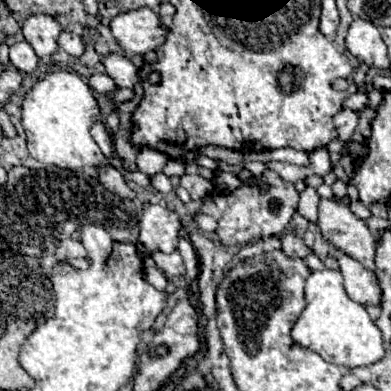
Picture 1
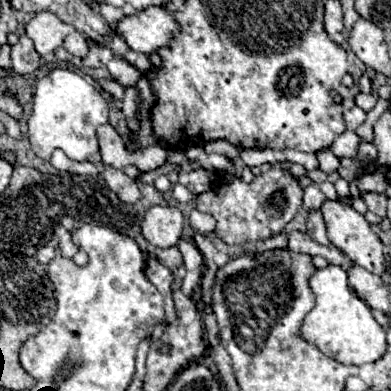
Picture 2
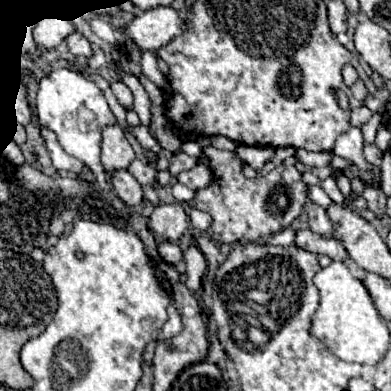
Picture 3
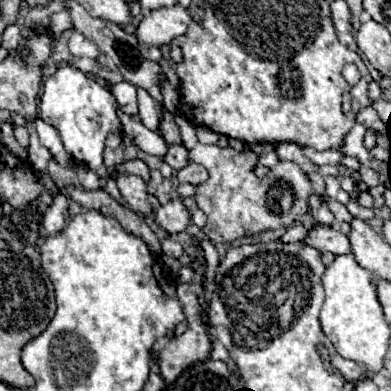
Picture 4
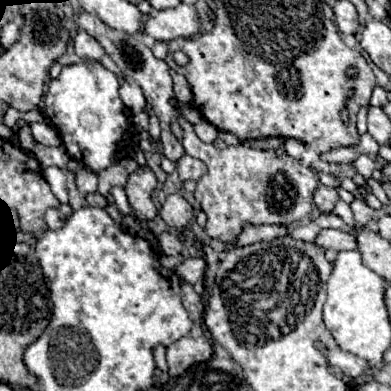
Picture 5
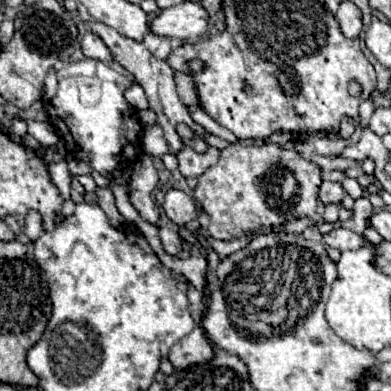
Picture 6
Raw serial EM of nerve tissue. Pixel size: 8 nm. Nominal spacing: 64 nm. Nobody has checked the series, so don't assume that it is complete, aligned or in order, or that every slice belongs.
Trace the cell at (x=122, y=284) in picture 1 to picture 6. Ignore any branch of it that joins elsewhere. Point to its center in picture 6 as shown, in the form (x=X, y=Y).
(x=117, y=311)

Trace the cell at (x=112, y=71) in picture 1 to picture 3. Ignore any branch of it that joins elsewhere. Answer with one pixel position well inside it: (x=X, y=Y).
(x=142, y=100)

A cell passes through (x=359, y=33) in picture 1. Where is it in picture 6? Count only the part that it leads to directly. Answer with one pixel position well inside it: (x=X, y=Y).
(x=387, y=45)

